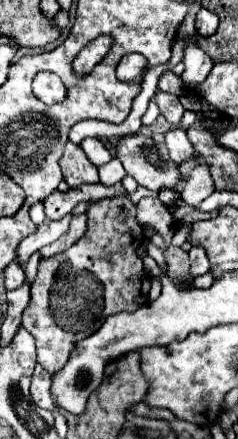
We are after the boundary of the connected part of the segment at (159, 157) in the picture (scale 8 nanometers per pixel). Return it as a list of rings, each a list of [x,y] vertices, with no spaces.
[[[128,135],[118,141],[116,149],[124,169],[138,185],[152,191],[172,189],[178,193],[182,189],[184,179],[180,177],[178,165],[170,161],[164,143],[158,145],[146,135]]]

